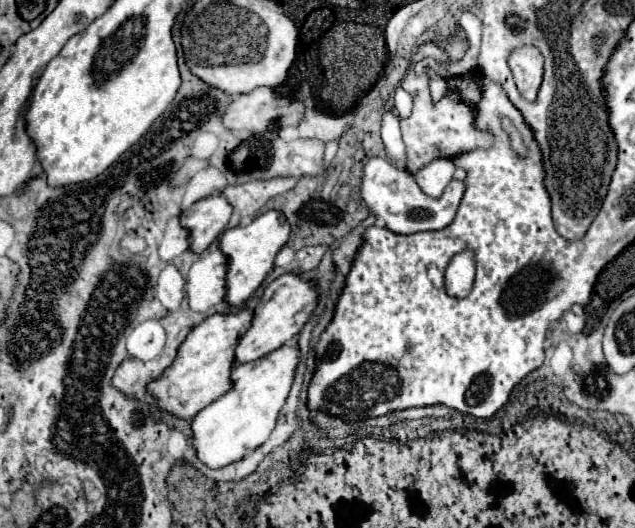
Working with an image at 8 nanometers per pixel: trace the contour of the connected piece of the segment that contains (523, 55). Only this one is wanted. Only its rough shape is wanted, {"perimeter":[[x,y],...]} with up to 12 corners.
{"perimeter":[[519,47],[509,67],[521,95],[535,101],[543,57],[535,47]]}

